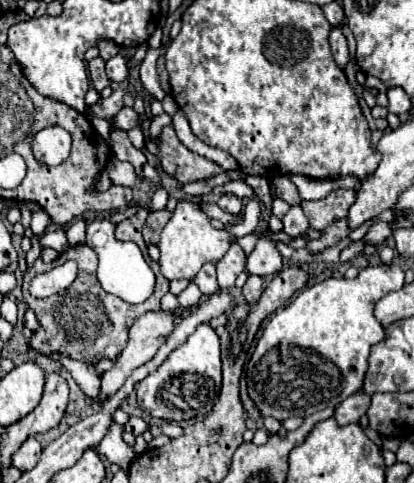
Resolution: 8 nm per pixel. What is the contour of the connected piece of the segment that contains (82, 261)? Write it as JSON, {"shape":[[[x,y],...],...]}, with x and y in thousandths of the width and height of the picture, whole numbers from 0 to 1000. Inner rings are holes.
{"shape":[[[338,433],[324,449],[300,453],[290,462],[290,478],[285,478],[285,495],[290,499],[324,499],[343,516],[348,536],[357,536],[357,549],[377,565],[377,598],[362,611],[362,619],[353,619],[338,631],[300,627],[290,615],[251,607],[251,598],[242,594],[242,586],[232,578],[232,545],[237,545],[232,520],[217,516],[213,507],[169,511],[155,524],[145,524],[145,532],[130,536],[126,545],[106,545],[101,536],[87,536],[87,545],[58,565],[58,578],[53,578],[58,623],[68,627],[68,636],[77,636],[77,644],[87,648],[92,673],[97,673],[92,685],[82,685],[77,698],[72,698],[72,706],[68,706],[68,714],[72,714],[77,727],[87,727],[97,735],[145,731],[145,735],[159,735],[169,743],[198,747],[208,756],[232,756],[242,743],[275,743],[280,735],[290,735],[290,727],[309,710],[309,681],[319,677],[319,669],[338,652],[348,652],[353,644],[362,644],[367,636],[386,636],[391,611],[406,607],[406,578],[396,578],[396,569],[386,569],[382,545],[372,545],[357,532],[357,516],[353,516],[353,503],[343,495],[343,466],[348,466],[353,449],[357,449],[357,433]],[[164,536],[174,536],[174,540],[188,545],[188,573],[184,573],[184,582],[164,598],[155,598],[155,602],[145,602],[145,607],[135,607],[126,615],[111,615],[111,619],[87,619],[87,615],[77,615],[68,607],[68,590],[82,578],[82,569],[121,561],[121,557],[150,549]]]}

